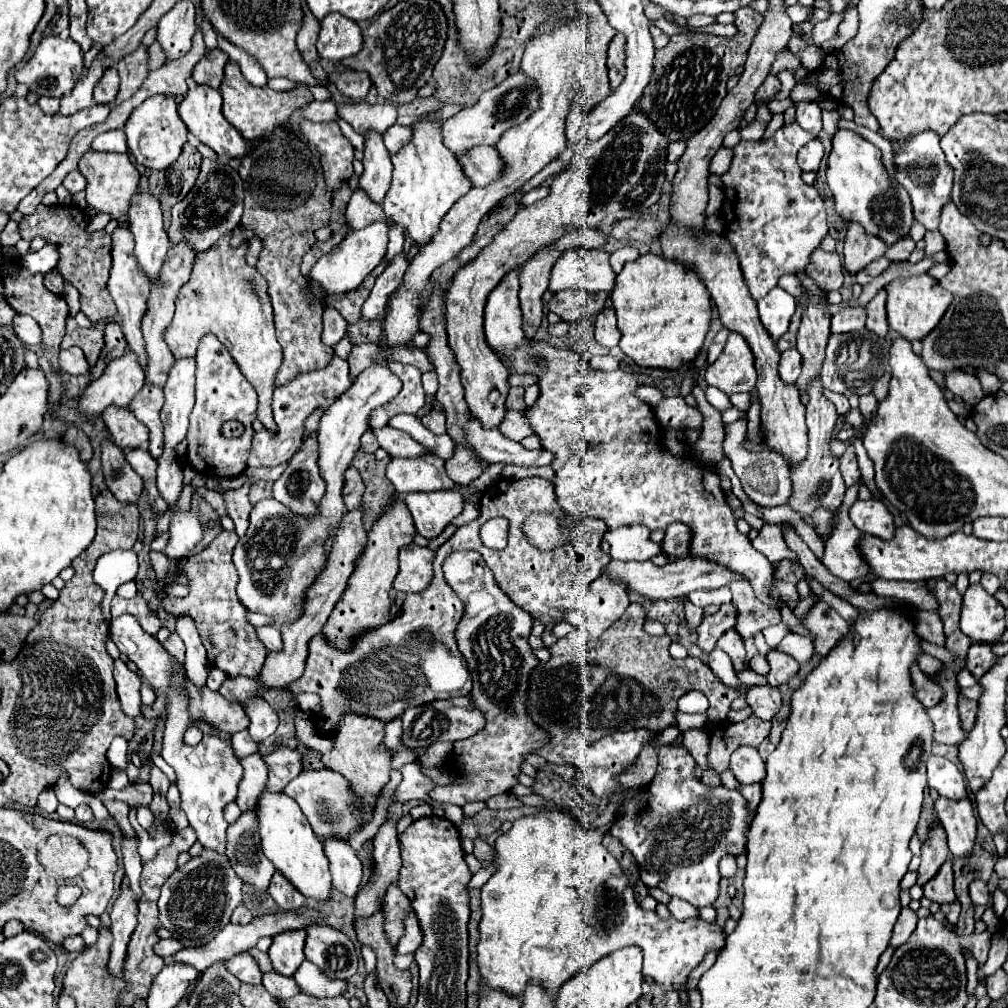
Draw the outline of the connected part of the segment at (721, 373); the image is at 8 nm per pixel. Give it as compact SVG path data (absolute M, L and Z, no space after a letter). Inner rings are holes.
M734 331L728 335L722 355L706 369L706 383L718 387L726 395L748 393L754 389L754 353L742 335Z

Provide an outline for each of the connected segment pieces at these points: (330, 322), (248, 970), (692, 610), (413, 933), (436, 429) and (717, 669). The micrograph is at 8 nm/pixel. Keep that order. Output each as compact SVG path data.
M324 309L324 329L322 329L322 343L334 347L347 332L348 323L336 309Z
M246 951L240 953L240 955L236 955L234 959L230 959L226 963L228 963L228 969L232 971L232 975L236 975L242 983L258 985L262 981L262 973L260 973L256 961Z
M684 599L684 613L686 613L686 623L688 623L690 631L696 631L704 619L704 609L692 607L692 603L688 603L688 599Z
M408 915L408 923L406 923L406 933L404 939L396 945L396 951L406 955L406 953L414 953L420 945L420 927L416 925L416 915Z
M430 411L428 415L422 417L422 425L424 425L428 431L432 431L434 435L446 433L446 417L444 417L444 413Z
M716 647L716 649L708 655L708 665L710 665L710 669L714 671L714 675L718 675L718 679L720 679L722 683L726 683L726 685L730 685L730 687L740 689L740 693L742 693L742 695L746 695L746 689L748 689L748 687L740 683L740 679L736 677L734 667L732 667L732 663L730 663L728 655L726 655L722 649L718 649L718 647Z

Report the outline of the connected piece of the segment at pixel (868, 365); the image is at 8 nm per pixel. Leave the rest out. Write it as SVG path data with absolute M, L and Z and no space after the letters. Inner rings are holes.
M868 329L852 331L848 335L830 335L828 347L826 347L826 359L822 367L822 377L820 377L824 389L840 393L844 397L850 397L850 395L860 397L860 395L872 393L874 383L888 369L888 359L890 359L888 349L890 345L886 343L886 339L878 337L876 333Z

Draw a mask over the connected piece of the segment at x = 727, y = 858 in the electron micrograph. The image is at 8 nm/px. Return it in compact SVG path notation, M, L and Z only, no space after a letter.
M724 855L722 861L720 861L720 875L724 879L730 879L730 877L734 877L734 873L736 873L736 857L734 855Z

